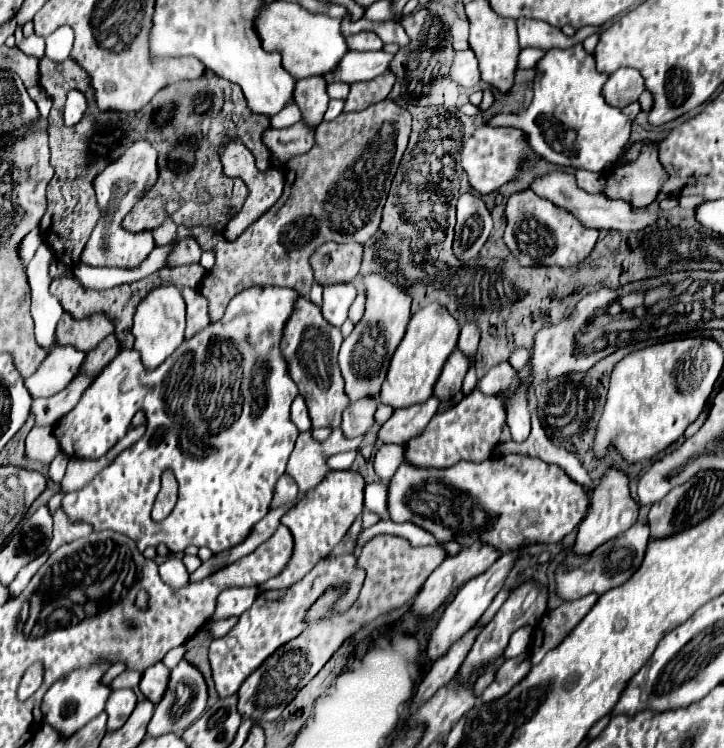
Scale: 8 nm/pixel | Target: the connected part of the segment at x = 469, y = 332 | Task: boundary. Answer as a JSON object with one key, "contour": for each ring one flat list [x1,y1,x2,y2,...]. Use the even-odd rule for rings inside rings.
{"contour":[[465,323,461,327,461,335,459,335,459,341,457,341,457,349,461,353,467,353,467,357,475,359,475,353,477,353,477,345,479,345,479,329,475,323]]}

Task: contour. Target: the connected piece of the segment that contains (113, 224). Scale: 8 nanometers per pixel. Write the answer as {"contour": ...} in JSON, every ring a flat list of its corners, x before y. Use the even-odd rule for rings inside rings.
{"contour":[[147,141,133,143,121,157,117,157,113,163,109,163,93,181,95,193,97,193,97,205,101,209,101,217,81,253,83,263,91,265,113,265,123,269,135,269,139,267,149,253,155,249,155,239,151,233,129,233,123,229,123,219,133,209,135,203,143,199,143,193,155,185,159,177,157,169,157,151]]}

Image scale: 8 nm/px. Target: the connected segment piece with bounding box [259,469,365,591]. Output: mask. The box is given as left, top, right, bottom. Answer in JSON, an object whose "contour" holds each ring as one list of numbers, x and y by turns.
{"contour":[[351,469,349,471,329,471,327,477,323,477,323,481,315,489,307,491,301,497,301,501,281,517,281,523,285,527,289,527,289,531,295,537,293,557,291,557,289,565,277,577,259,585,259,589,269,591,269,589,289,587,295,581,303,579,305,573,309,573,309,569,317,565,319,559,327,557,333,551,333,547,343,539,345,531,353,525,353,521,361,515,363,491,365,491,363,475,359,475,357,471,351,471]]}

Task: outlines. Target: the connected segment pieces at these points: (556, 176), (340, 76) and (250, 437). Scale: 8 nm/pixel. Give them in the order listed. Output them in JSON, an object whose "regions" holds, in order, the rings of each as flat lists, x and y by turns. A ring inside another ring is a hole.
{"regions":[[[549,171,541,177,535,177,531,181,531,189,539,195,545,197,549,201,553,201,555,205,571,211,585,227,593,227,593,229,617,229,617,231,637,231,643,229,651,223,655,223,655,219,659,217,659,213,649,213,649,211,635,211,631,209,631,205,627,205,627,201,611,201,609,197,603,195,589,195,587,191,583,191,577,185,577,179,573,173,565,173,565,171]],[[347,51,347,55,339,61,335,71,325,73,323,79,327,83,343,81,343,83,355,83,355,81,371,81,373,77,381,75,389,69,393,55,385,51]],[[249,287,241,291,231,299,221,321,209,323,193,339,185,339,175,349,175,353,153,371,147,371,143,367,139,353,119,353,119,357,115,357,115,361,111,361,107,369,103,369,85,389,75,409,71,409,63,417,63,421,57,421,57,425,53,425,51,433,59,441,63,453,83,459,99,459,119,439,123,439,131,417,139,409,147,413,147,434,135,445,125,449,87,487,75,493,67,493,61,503,65,515,73,523,91,523,95,531,119,531,131,537,141,551,145,551,149,545,157,547,165,543,173,553,183,551,189,545,209,547,213,553,221,553,239,545,251,533,253,525,267,515,275,483,285,473,287,459,299,435,297,427,289,419,289,407,299,391,293,379,287,375,287,363,279,351,283,327,297,297,299,295,293,289,285,287],[153,437,155,444,150,444],[167,468,175,471,175,477,179,481,179,501,172,514,161,523,155,523,151,519,151,507,161,487,161,474]]]}

